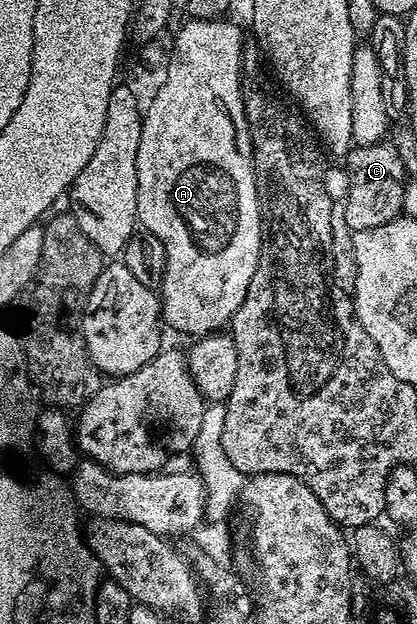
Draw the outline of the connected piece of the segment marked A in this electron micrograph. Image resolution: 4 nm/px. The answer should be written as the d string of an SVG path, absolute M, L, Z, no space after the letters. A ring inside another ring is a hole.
M220 17L218 19L193 19L188 18L187 24L180 29L175 35L175 44L170 44L169 58L165 70L162 72L163 84L155 91L155 96L151 99L151 104L146 104L143 113L143 128L141 129L141 145L137 148L137 213L139 214L138 226L143 227L148 236L159 240L160 244L165 248L165 270L163 272L163 286L161 288L161 319L164 324L167 323L175 331L184 331L190 337L198 337L201 335L209 335L212 333L219 333L230 324L231 318L237 313L237 309L241 305L241 301L245 301L245 293L249 289L249 281L253 281L253 273L259 264L259 253L263 250L265 242L265 211L261 206L261 183L255 173L255 156L251 149L251 130L249 129L249 121L247 120L247 113L245 105L243 104L243 88L241 86L241 72L243 70L243 49L245 40L243 40L243 31L235 23L230 23L230 18Z

